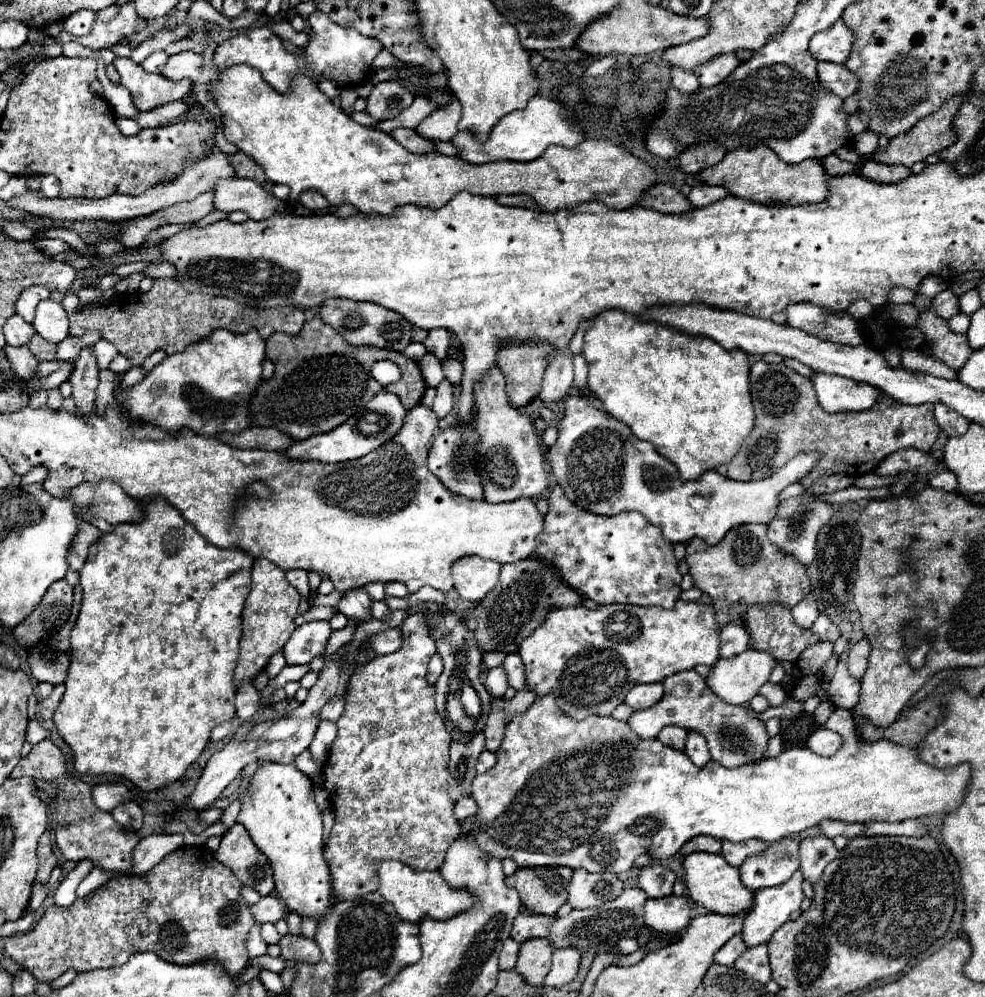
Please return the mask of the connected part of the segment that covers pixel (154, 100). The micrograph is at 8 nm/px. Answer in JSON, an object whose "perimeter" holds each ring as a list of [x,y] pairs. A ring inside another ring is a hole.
{"perimeter":[[[116,57],[114,67],[120,73],[120,83],[130,91],[132,101],[140,111],[150,111],[162,103],[178,101],[186,97],[192,87],[190,79],[164,79],[164,75],[144,71],[142,65],[128,57]]]}

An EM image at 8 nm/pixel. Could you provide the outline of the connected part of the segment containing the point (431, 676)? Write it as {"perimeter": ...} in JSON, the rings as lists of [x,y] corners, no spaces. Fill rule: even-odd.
{"perimeter":[[[434,653],[432,659],[430,659],[430,663],[428,663],[428,675],[426,675],[426,681],[434,685],[440,673],[442,673],[442,659],[440,659],[440,655]]]}

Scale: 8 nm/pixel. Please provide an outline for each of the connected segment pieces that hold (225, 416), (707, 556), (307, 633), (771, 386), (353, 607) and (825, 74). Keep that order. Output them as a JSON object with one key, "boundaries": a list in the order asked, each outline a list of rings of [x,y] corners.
{"boundaries":[[[[214,331],[210,337],[192,343],[188,349],[168,355],[158,363],[142,383],[117,393],[122,408],[138,421],[154,423],[170,433],[178,429],[192,429],[198,435],[214,437],[222,431],[240,433],[250,427],[248,399],[262,379],[264,339],[258,331],[246,335],[230,331]]],[[[738,525],[730,529],[718,545],[708,545],[704,539],[690,539],[686,543],[686,561],[694,585],[710,595],[712,605],[718,607],[718,625],[728,623],[726,609],[732,603],[784,603],[794,607],[810,593],[806,567],[798,565],[790,555],[782,555],[766,537],[766,525]]],[[[312,621],[300,625],[284,647],[284,657],[288,665],[306,665],[314,655],[322,653],[332,629],[326,621]]],[[[758,361],[750,369],[750,391],[752,391],[752,401],[754,401],[754,411],[756,411],[756,423],[752,433],[748,435],[746,443],[742,445],[740,453],[728,463],[718,467],[716,471],[728,479],[736,481],[754,481],[754,479],[764,479],[774,475],[780,467],[784,467],[794,455],[800,453],[818,453],[820,459],[816,467],[802,479],[804,487],[814,485],[820,477],[824,475],[850,475],[850,477],[860,477],[878,467],[882,459],[886,459],[890,453],[898,449],[920,449],[920,451],[930,451],[936,437],[940,435],[940,427],[934,419],[934,405],[924,403],[924,405],[902,405],[890,395],[882,393],[882,399],[870,411],[844,411],[844,413],[826,413],[822,409],[814,409],[814,387],[808,377],[798,375],[784,363],[770,365],[764,361]]],[[[352,589],[344,595],[344,599],[336,605],[336,609],[340,613],[344,613],[348,619],[356,619],[356,621],[366,621],[372,619],[372,609],[370,609],[370,597],[366,591],[362,589]]],[[[818,63],[818,77],[826,91],[838,95],[840,99],[846,99],[858,89],[858,77],[844,65]]]]}

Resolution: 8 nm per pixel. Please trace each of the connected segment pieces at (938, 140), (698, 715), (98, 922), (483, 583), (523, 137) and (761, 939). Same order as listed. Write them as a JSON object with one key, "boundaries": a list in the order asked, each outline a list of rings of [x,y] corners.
{"boundaries":[[[[954,97],[954,99],[946,99],[946,103],[942,103],[942,107],[930,115],[926,115],[926,119],[918,121],[910,131],[906,131],[906,135],[896,135],[894,139],[890,139],[888,147],[882,147],[882,149],[876,149],[872,153],[872,159],[880,161],[880,163],[900,163],[904,167],[912,167],[916,161],[922,161],[926,159],[928,155],[934,155],[942,149],[946,149],[948,145],[954,143],[954,131],[950,127],[952,123],[952,117],[956,115],[958,111],[958,105],[962,103],[962,97]]],[[[694,669],[674,673],[666,677],[662,685],[664,685],[664,697],[650,709],[634,711],[628,721],[628,725],[638,737],[654,739],[662,727],[672,723],[688,731],[702,733],[708,741],[712,759],[724,767],[738,767],[742,763],[762,759],[768,735],[766,735],[766,727],[758,719],[754,719],[752,711],[746,711],[740,705],[728,705],[722,699],[718,699],[718,695],[714,695],[708,689],[706,679],[700,677]]],[[[180,847],[144,877],[114,877],[90,895],[78,897],[70,907],[48,907],[32,931],[6,939],[4,951],[38,981],[54,981],[70,967],[78,973],[100,967],[118,967],[124,965],[134,951],[152,951],[164,961],[180,965],[214,959],[222,963],[230,975],[236,975],[248,963],[246,939],[254,925],[254,915],[250,915],[250,905],[242,899],[240,889],[242,883],[228,867],[216,861],[208,847]]],[[[462,557],[452,563],[454,589],[464,601],[482,601],[488,591],[498,583],[500,565],[480,557]]],[[[534,95],[528,105],[520,111],[508,113],[502,117],[494,129],[488,133],[488,139],[482,141],[470,131],[458,131],[450,143],[458,149],[458,159],[472,163],[472,165],[484,165],[494,161],[532,161],[538,159],[550,145],[562,145],[562,147],[574,147],[580,141],[584,141],[582,129],[574,127],[572,123],[566,123],[566,109],[550,99],[544,99],[540,95]]],[[[798,869],[786,883],[754,893],[754,909],[744,917],[742,927],[742,937],[748,947],[770,941],[774,931],[790,919],[790,913],[800,909],[804,899],[802,881],[804,875]]]]}

